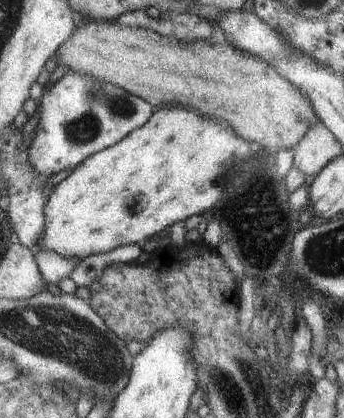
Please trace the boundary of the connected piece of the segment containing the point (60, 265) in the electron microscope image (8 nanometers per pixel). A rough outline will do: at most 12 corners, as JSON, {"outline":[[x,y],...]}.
{"outline":[[36,247],[47,285],[71,278],[82,259]]}

